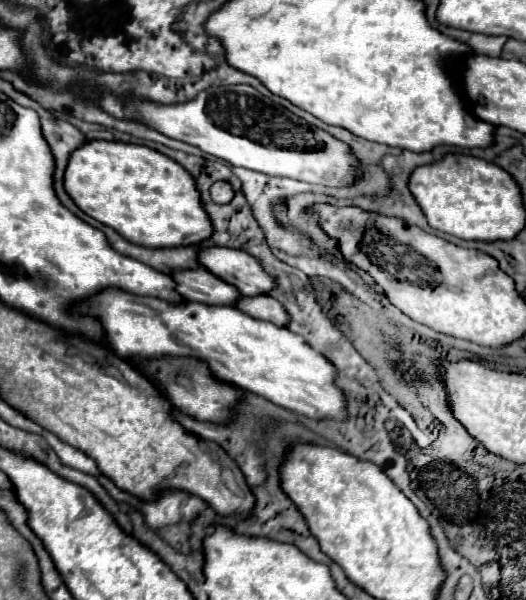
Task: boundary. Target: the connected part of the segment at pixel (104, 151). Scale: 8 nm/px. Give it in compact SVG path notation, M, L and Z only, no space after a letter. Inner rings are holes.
M90 140L66 168L66 192L94 220L114 228L122 238L144 248L178 248L200 244L212 234L200 192L178 162L148 146Z

